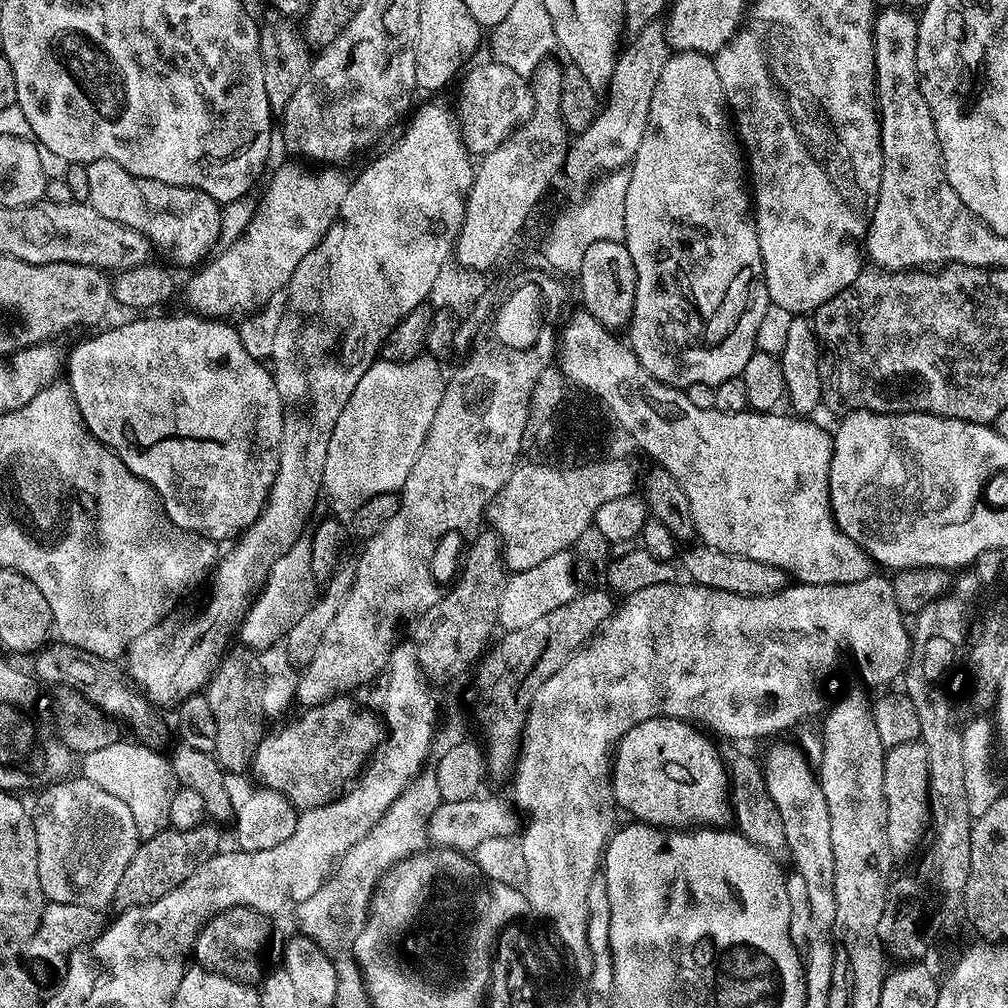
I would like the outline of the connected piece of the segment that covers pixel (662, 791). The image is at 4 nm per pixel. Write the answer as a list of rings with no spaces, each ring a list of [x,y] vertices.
[[[665,714],[634,726],[615,745],[614,759],[610,764],[612,797],[623,811],[625,808],[632,815],[629,817],[633,821],[665,830],[724,830],[733,823],[728,769],[723,755],[699,731],[701,729],[689,721]]]

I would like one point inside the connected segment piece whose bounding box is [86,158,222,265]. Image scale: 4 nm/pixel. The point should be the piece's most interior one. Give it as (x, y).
(184, 221)

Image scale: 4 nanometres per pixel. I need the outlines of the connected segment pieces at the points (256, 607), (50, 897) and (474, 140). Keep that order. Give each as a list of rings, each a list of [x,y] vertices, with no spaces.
[[[311,539],[296,540],[269,569],[268,577],[265,578],[258,595],[249,603],[248,613],[239,626],[238,640],[240,636],[239,643],[243,647],[261,650],[260,648],[268,648],[271,644],[275,645],[291,624],[298,622],[302,614],[312,609],[318,581],[312,575],[311,545]]]
[[[61,778],[49,783],[45,787],[49,788],[37,798],[36,808],[31,809],[38,846],[38,882],[42,882],[45,901],[104,910],[115,901],[118,882],[122,882],[122,874],[126,874],[126,866],[130,866],[130,858],[134,858],[142,841],[138,826],[134,826],[134,817],[121,800],[114,798],[114,794],[106,794],[102,786],[94,786],[94,782],[72,779]]]
[[[491,62],[469,67],[463,73],[460,97],[456,100],[460,135],[473,157],[479,158],[494,150],[514,129],[528,119],[531,112],[529,83],[515,72],[511,63]]]

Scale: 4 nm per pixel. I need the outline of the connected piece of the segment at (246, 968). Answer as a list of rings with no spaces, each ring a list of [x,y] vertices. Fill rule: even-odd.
[[[231,908],[219,912],[202,926],[196,938],[195,963],[199,967],[228,976],[241,982],[256,982],[261,979],[260,951],[268,944],[272,924],[267,915],[252,908]],[[257,979],[257,980],[256,980]]]

